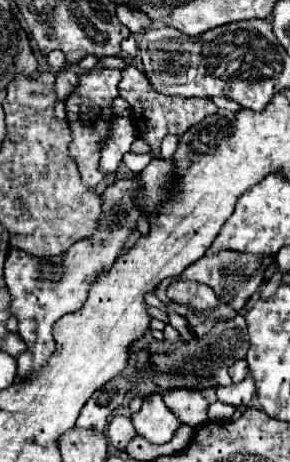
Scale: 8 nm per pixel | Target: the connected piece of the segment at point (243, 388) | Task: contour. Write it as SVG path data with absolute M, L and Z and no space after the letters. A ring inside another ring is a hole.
M247 376L243 382L239 384L231 384L231 386L217 386L215 394L219 400L233 404L233 406L247 406L251 402L251 396L255 392L255 380L251 376Z

